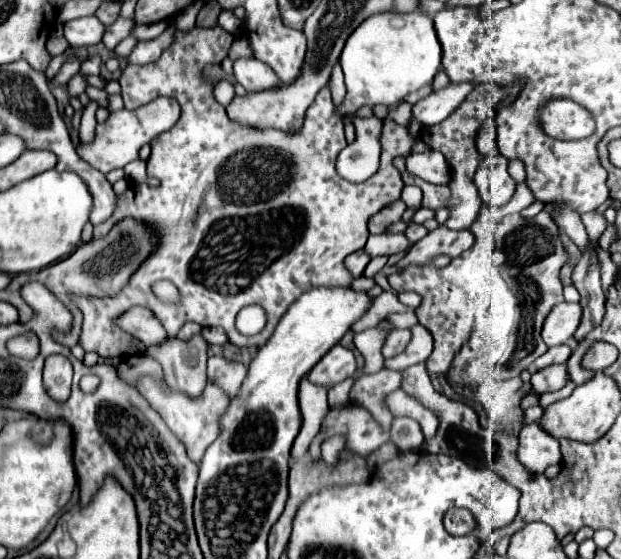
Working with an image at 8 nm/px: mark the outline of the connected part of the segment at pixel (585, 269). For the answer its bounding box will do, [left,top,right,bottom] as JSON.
[571,241,603,347]

